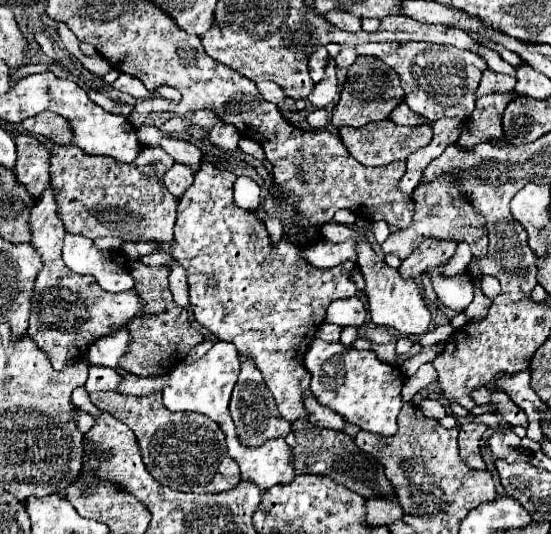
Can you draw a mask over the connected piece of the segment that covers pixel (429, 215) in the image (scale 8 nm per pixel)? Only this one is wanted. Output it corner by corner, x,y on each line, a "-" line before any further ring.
435,179
433,183
421,183
417,191
413,191
413,203
415,203
415,215
413,221
407,229
391,233
385,243
381,245
383,253
393,253
399,259
407,259
421,239
427,237
437,237
437,239
457,239
457,241
467,241
471,245
473,257
483,257
487,251
487,227
485,219
465,203
457,191
453,189
451,179

